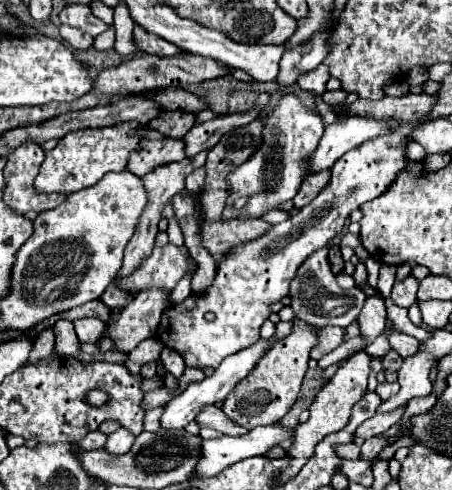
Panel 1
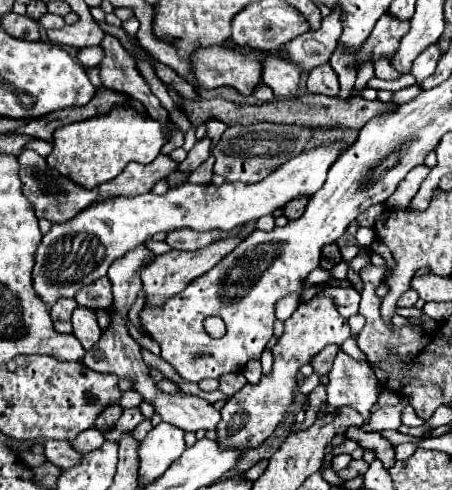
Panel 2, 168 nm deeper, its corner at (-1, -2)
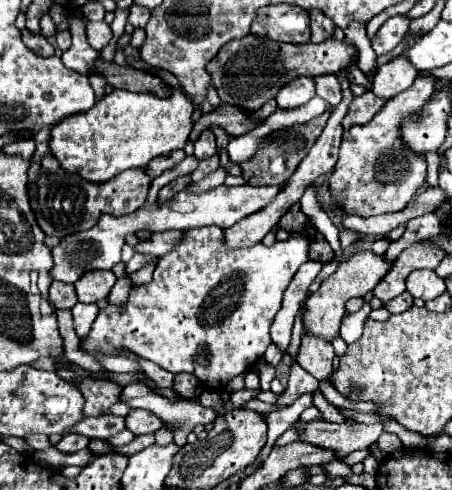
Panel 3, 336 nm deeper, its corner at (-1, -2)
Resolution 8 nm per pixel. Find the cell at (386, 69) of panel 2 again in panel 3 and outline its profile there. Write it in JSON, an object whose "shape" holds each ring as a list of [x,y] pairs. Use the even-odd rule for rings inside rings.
{"shape":[[[394,15],[390,17],[380,29],[378,33],[374,35],[372,39],[372,49],[378,53],[378,55],[384,55],[388,51],[392,51],[404,37],[406,29],[408,29],[408,23],[410,19],[406,15]]]}

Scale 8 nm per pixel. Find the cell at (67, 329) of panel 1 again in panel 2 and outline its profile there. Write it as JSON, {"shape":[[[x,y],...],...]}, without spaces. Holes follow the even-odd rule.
{"shape":[[[62,299],[62,301],[56,301],[54,307],[50,307],[50,317],[52,321],[70,321],[72,317],[72,311],[76,309],[76,301],[70,301],[70,299]]]}

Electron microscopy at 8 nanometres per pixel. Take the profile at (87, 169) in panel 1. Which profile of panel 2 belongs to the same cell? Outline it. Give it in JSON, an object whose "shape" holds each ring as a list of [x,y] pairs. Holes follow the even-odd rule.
{"shape":[[[134,107],[114,109],[106,117],[92,117],[92,121],[72,123],[54,131],[54,149],[46,157],[50,169],[68,177],[84,189],[92,189],[114,179],[130,161],[150,163],[166,143],[166,131],[158,121],[144,117]]]}

